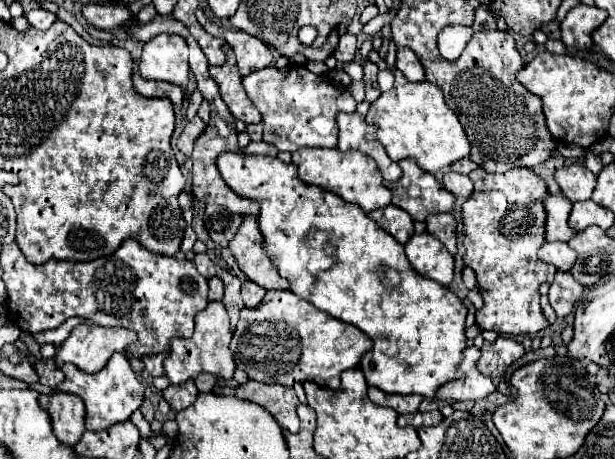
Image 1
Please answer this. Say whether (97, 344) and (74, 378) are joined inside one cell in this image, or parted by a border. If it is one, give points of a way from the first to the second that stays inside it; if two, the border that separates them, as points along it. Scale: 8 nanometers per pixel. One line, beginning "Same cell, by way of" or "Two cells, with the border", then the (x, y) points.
Two cells, with the border (61, 368), (63, 365), (73, 364), (85, 373), (98, 373), (101, 369), (104, 369), (107, 361), (115, 353), (121, 352), (126, 354)

